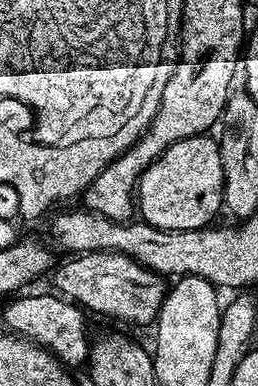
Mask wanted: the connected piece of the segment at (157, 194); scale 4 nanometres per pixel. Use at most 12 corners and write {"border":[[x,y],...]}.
{"border":[[217,138],[174,143],[140,176],[139,216],[202,229],[224,203]]}

